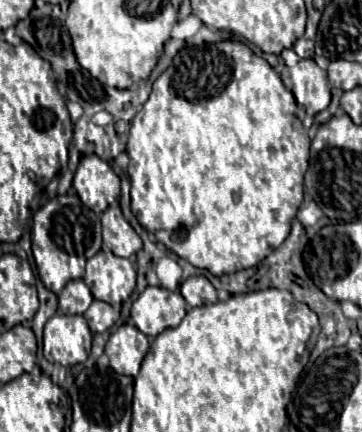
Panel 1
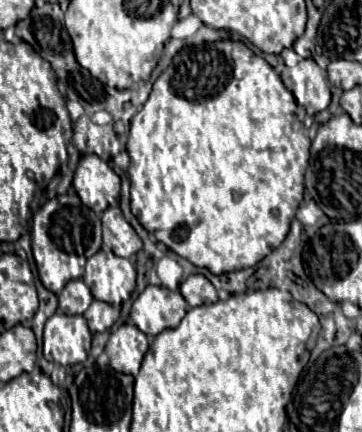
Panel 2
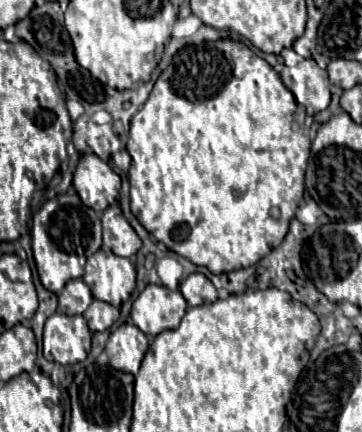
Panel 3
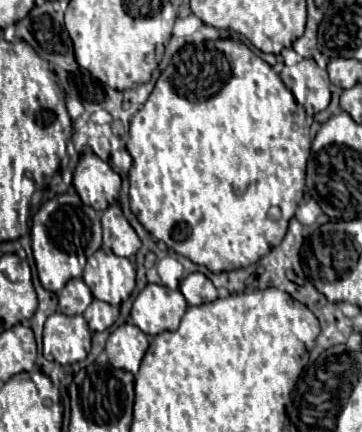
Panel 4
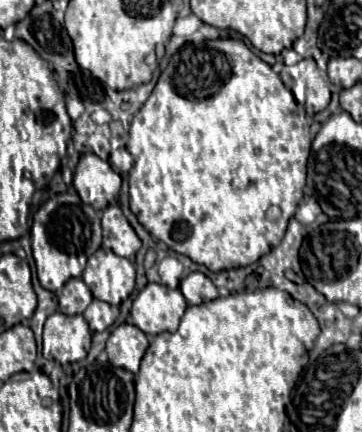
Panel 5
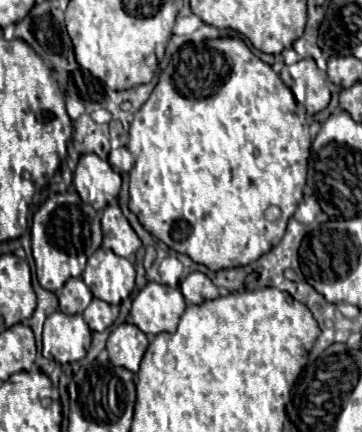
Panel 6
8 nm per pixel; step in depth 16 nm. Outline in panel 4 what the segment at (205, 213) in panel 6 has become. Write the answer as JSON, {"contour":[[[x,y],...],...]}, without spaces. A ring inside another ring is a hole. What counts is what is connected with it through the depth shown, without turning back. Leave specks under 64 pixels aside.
{"contour":[[[226,38],[226,40],[212,40],[212,42],[204,42],[204,44],[184,46],[182,50],[178,50],[174,54],[168,68],[156,80],[154,90],[152,90],[150,98],[146,100],[144,108],[130,122],[130,140],[128,140],[126,148],[134,160],[132,168],[128,172],[130,174],[132,214],[156,240],[164,242],[176,254],[190,258],[194,264],[206,266],[214,274],[256,264],[262,256],[266,256],[272,248],[276,248],[282,242],[282,238],[286,236],[286,230],[288,230],[288,222],[294,218],[294,212],[304,194],[306,162],[310,157],[312,143],[308,130],[312,124],[306,124],[306,112],[298,109],[294,95],[282,84],[280,76],[272,70],[272,66],[266,64],[262,58],[258,58],[244,42]],[[274,206],[280,208],[278,220],[270,218],[270,214],[268,214],[270,208],[274,208]]]}

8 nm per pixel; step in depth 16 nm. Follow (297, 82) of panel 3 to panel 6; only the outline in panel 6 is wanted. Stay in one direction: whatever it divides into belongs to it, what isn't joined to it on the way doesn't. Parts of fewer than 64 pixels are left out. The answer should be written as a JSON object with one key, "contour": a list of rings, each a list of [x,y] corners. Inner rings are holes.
{"contour":[[[303,59],[296,64],[285,66],[280,77],[310,116],[328,106],[330,102],[330,90],[326,80],[328,76],[316,66],[313,59]]]}

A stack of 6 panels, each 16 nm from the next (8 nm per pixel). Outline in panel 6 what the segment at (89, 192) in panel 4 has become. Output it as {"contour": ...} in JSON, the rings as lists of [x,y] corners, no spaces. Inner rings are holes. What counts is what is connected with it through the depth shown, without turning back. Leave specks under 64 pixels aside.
{"contour":[[[96,154],[80,156],[74,170],[74,188],[92,208],[104,210],[108,204],[114,204],[118,200],[120,182],[120,174],[114,172],[106,160]]]}

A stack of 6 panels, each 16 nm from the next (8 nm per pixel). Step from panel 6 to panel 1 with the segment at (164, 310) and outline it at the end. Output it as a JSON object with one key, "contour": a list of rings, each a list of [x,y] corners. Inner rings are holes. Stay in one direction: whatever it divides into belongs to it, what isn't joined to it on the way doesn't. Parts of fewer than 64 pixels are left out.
{"contour":[[[148,286],[132,304],[132,322],[140,332],[154,338],[166,328],[176,328],[186,312],[186,302],[178,292]]]}

